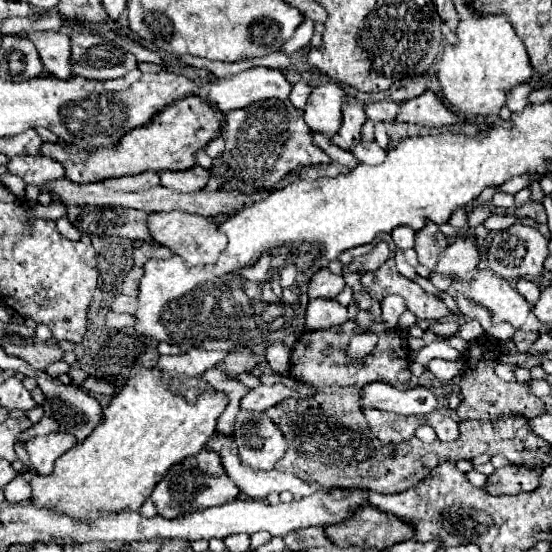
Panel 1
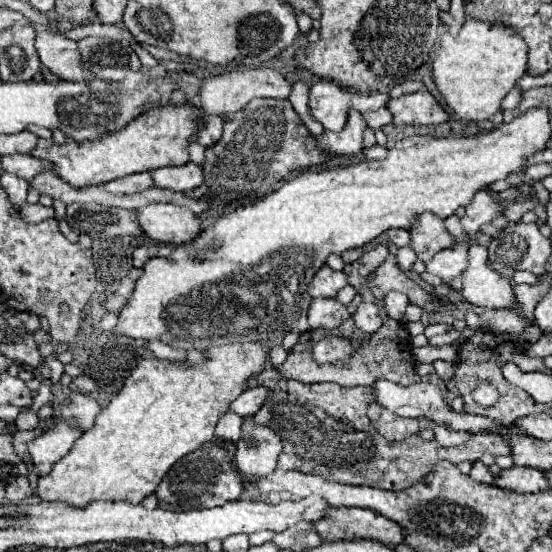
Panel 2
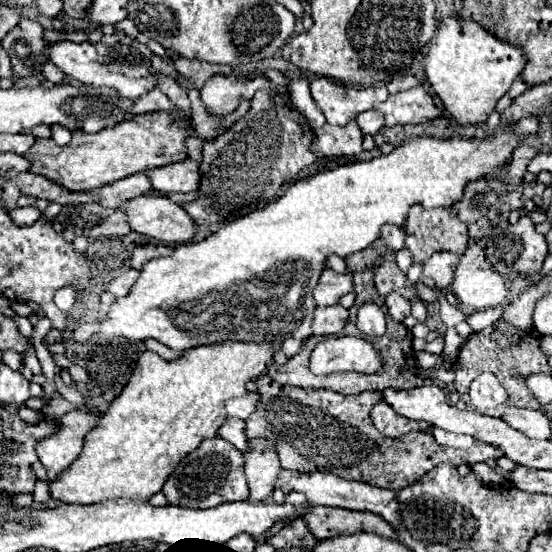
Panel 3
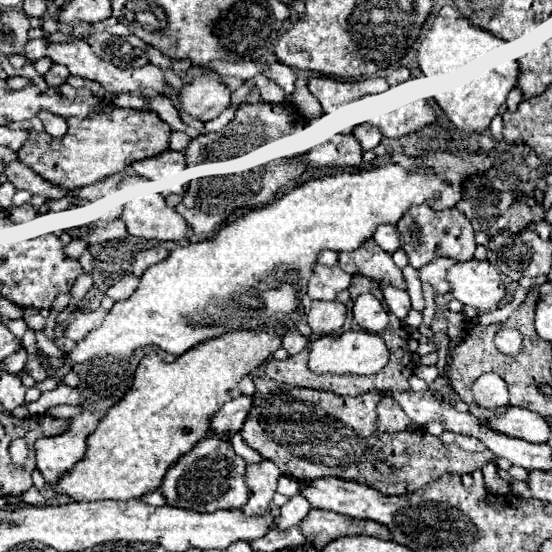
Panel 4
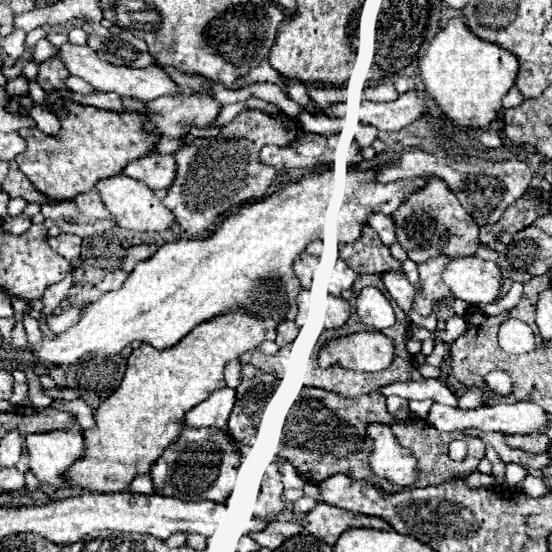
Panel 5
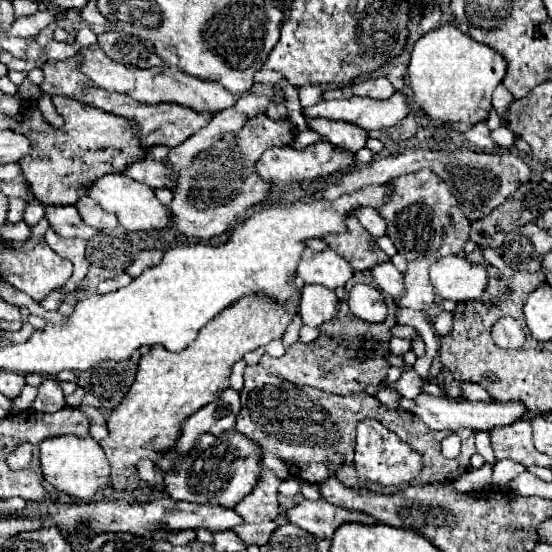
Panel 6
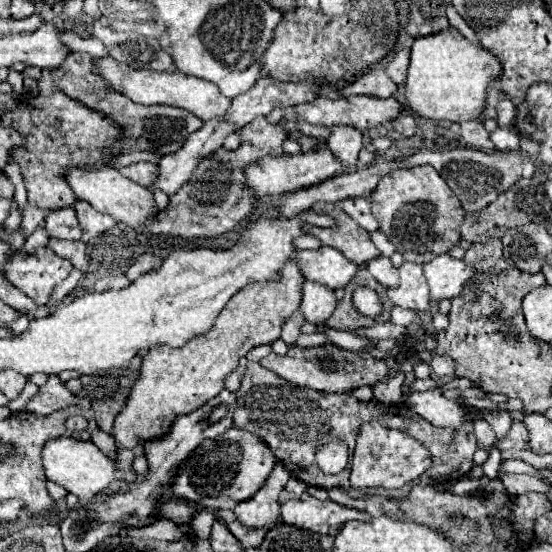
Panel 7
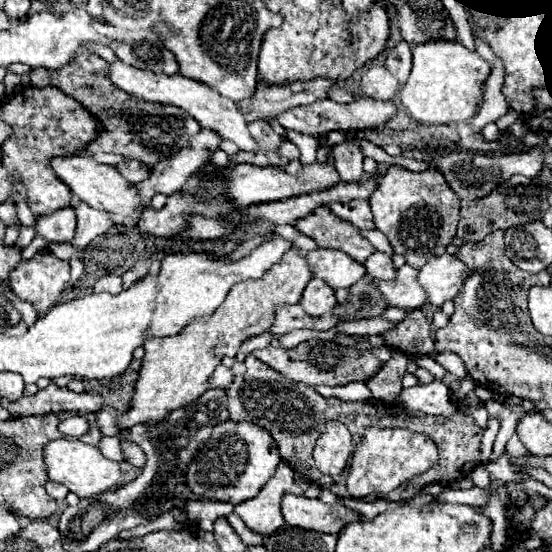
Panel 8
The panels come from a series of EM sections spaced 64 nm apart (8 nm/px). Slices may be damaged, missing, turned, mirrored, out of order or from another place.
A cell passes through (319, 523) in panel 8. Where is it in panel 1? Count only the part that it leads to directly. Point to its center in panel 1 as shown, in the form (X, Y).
(371, 528)

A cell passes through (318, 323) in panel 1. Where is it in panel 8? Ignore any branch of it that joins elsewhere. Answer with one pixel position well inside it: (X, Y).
(318, 300)

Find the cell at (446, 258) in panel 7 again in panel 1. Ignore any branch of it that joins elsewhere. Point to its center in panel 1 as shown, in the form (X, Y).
(506, 304)

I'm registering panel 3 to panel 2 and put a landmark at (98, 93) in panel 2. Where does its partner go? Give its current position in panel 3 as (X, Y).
(105, 94)

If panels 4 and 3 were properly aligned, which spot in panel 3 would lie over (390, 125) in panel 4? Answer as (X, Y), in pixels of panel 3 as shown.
(385, 115)

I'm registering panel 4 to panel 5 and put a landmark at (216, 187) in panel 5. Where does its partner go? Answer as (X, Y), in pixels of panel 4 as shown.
(225, 193)

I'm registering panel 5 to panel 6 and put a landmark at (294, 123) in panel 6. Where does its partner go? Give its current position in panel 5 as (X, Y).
(289, 122)

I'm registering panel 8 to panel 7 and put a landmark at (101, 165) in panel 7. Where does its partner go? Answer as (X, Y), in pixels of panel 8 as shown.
(101, 163)

